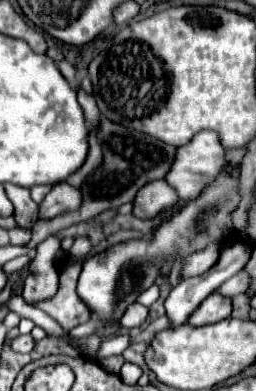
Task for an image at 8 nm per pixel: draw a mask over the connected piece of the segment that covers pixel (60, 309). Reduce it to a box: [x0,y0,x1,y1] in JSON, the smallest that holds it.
[38,263,92,330]

